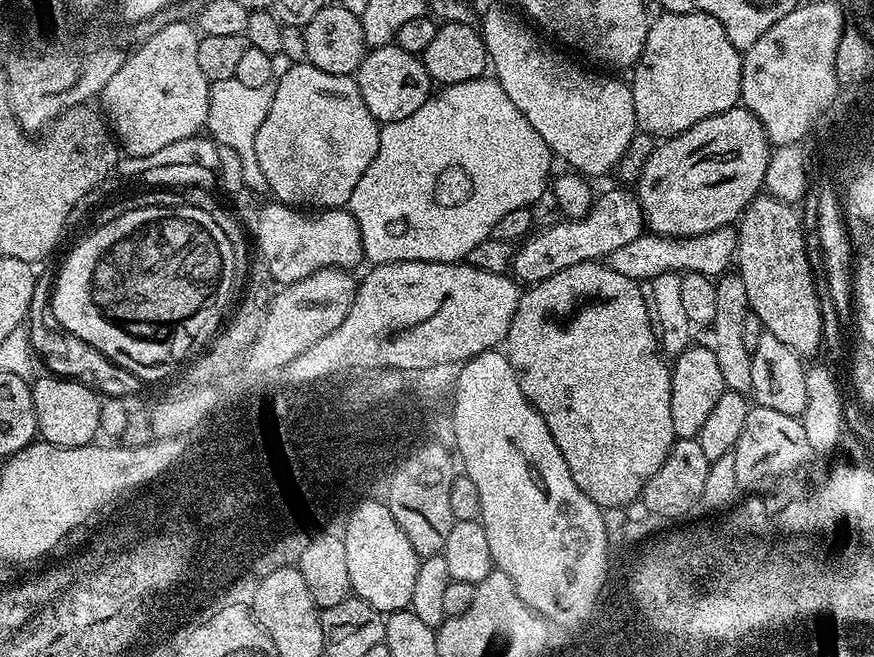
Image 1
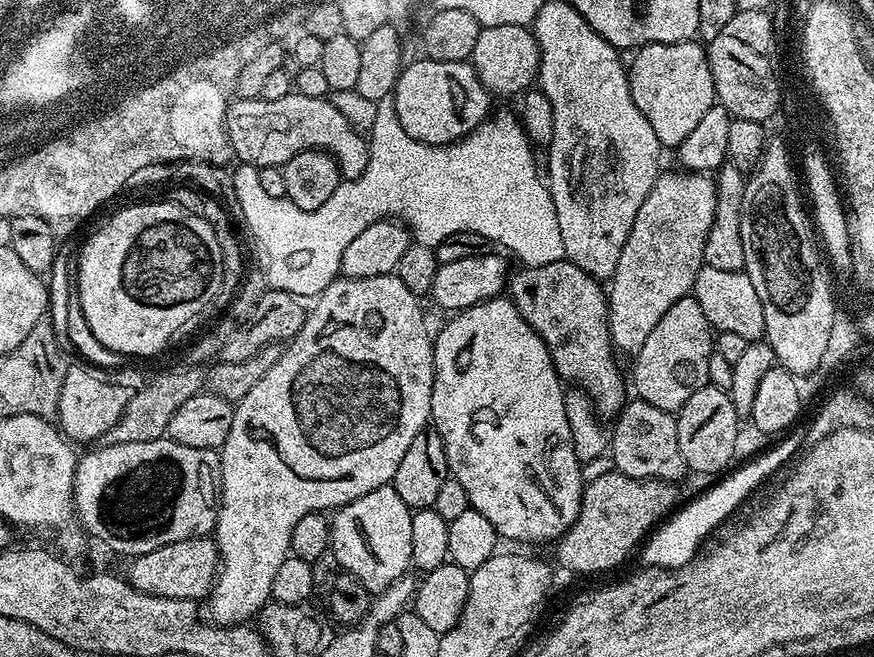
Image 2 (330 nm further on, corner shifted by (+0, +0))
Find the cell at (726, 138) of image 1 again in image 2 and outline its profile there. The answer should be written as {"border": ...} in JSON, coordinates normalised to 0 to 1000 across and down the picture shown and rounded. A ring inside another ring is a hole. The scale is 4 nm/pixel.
{"border":[[[756,260],[744,295],[739,295],[739,307],[730,314],[730,332],[725,332],[721,362],[716,374],[712,374],[712,393],[707,393],[705,416],[698,428],[700,440],[697,437],[693,444],[700,528],[709,539],[727,539],[735,533],[739,513],[746,507],[748,496],[753,496],[753,490],[757,490],[757,478],[762,478],[771,460],[791,446],[794,423],[807,403],[808,356],[812,356],[819,318],[819,275],[814,266],[803,262],[777,260]]]}

